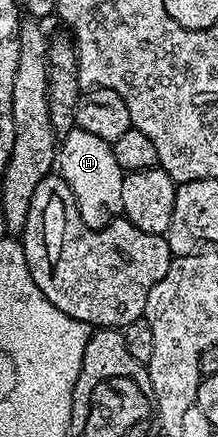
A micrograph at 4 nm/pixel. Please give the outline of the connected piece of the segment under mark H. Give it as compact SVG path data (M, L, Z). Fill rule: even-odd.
M72 128L58 145L57 172L67 183L69 190L73 190L73 198L85 226L104 228L106 224L111 224L123 216L121 182L125 173L121 166L117 166L117 158L113 158L113 150L108 141L96 138L86 130Z

